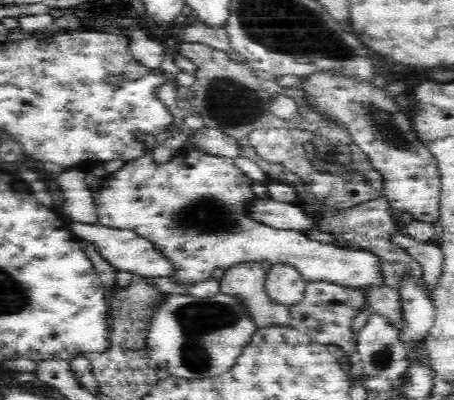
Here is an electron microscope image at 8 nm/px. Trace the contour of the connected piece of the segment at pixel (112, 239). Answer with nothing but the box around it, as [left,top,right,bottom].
[71,221,175,276]

